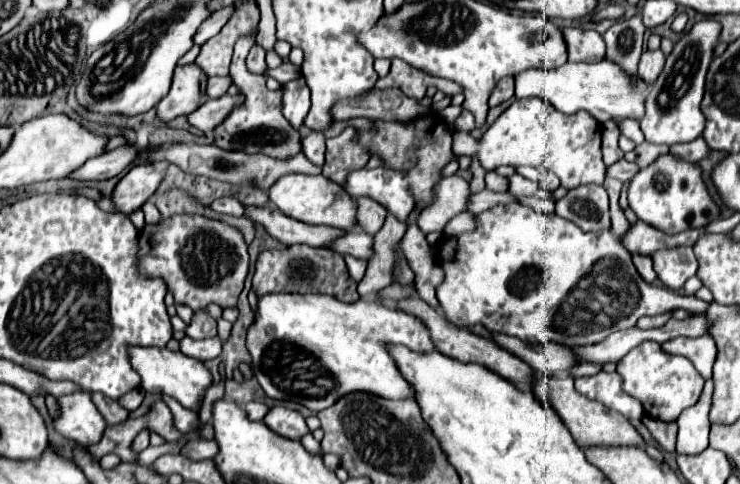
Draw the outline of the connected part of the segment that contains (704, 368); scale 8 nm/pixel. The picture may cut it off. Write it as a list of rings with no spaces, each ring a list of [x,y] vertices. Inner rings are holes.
[[[703,335],[703,337],[677,337],[671,339],[663,345],[663,349],[667,349],[669,353],[677,353],[687,357],[693,367],[701,373],[701,377],[711,379],[711,367],[717,355],[717,347],[711,335]]]

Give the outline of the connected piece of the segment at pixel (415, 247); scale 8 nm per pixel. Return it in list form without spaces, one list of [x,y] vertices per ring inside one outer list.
[[[409,225],[403,237],[401,247],[405,249],[405,257],[409,267],[415,273],[415,291],[423,301],[431,303],[439,309],[435,287],[443,281],[443,271],[431,253],[431,245],[425,241],[425,235],[417,225]]]

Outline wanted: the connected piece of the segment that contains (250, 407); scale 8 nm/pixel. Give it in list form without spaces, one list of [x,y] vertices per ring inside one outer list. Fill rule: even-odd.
[[[251,401],[247,403],[245,407],[245,411],[249,419],[254,420],[254,421],[262,421],[264,416],[269,411],[269,407],[265,405],[264,403]]]

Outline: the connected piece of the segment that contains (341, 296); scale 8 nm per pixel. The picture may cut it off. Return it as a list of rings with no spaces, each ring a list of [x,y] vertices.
[[[291,245],[285,249],[267,249],[259,255],[257,263],[255,263],[255,275],[253,275],[253,291],[257,297],[263,297],[267,293],[329,293],[339,301],[345,303],[353,303],[359,299],[357,291],[355,291],[357,283],[349,277],[343,255],[331,251],[331,249],[315,249],[309,245]]]

